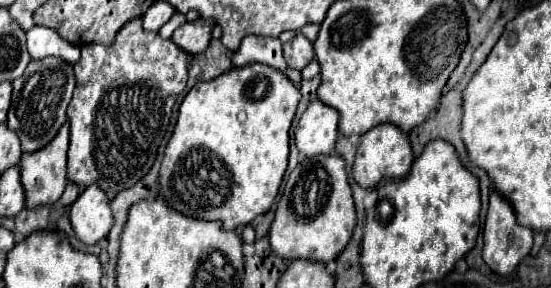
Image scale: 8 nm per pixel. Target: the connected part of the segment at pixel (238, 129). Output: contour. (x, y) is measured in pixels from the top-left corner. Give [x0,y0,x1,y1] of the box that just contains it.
[159,65,301,229]

